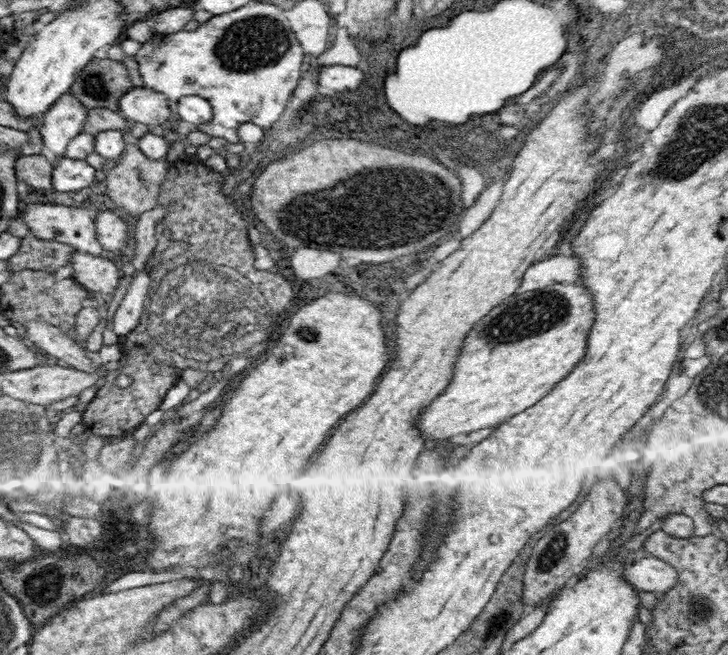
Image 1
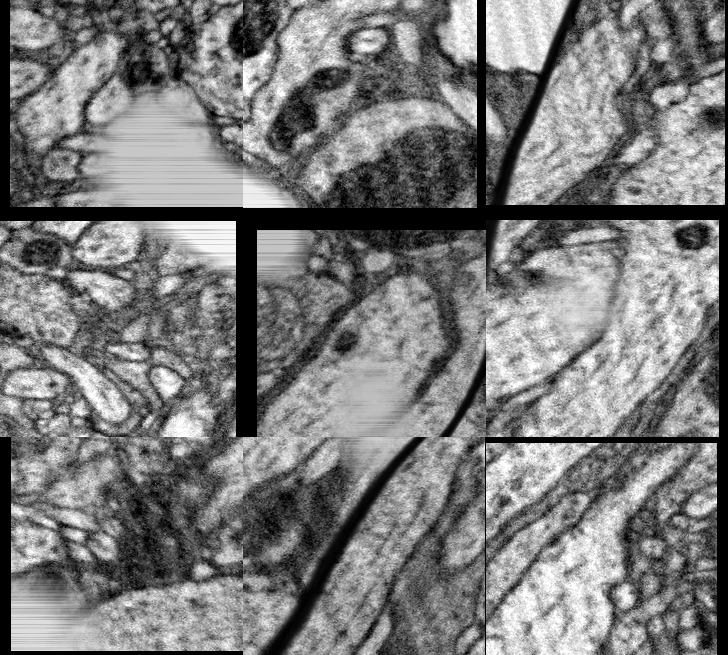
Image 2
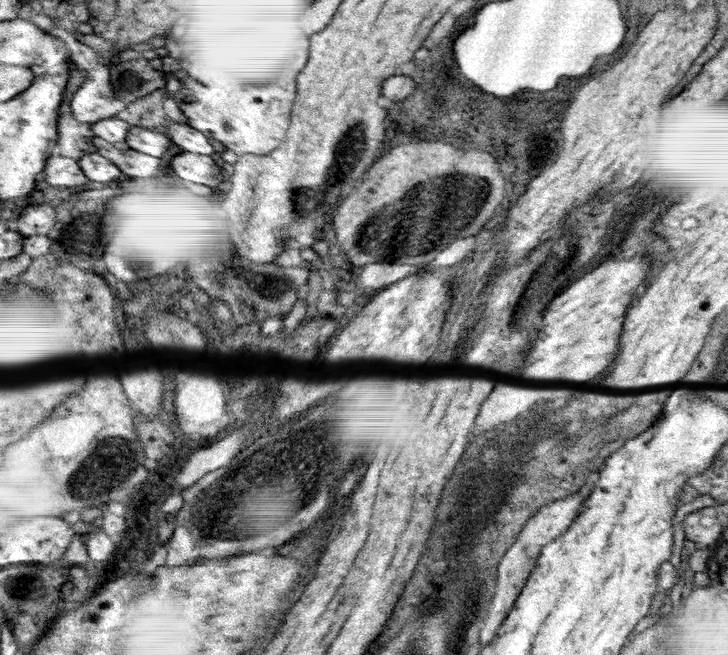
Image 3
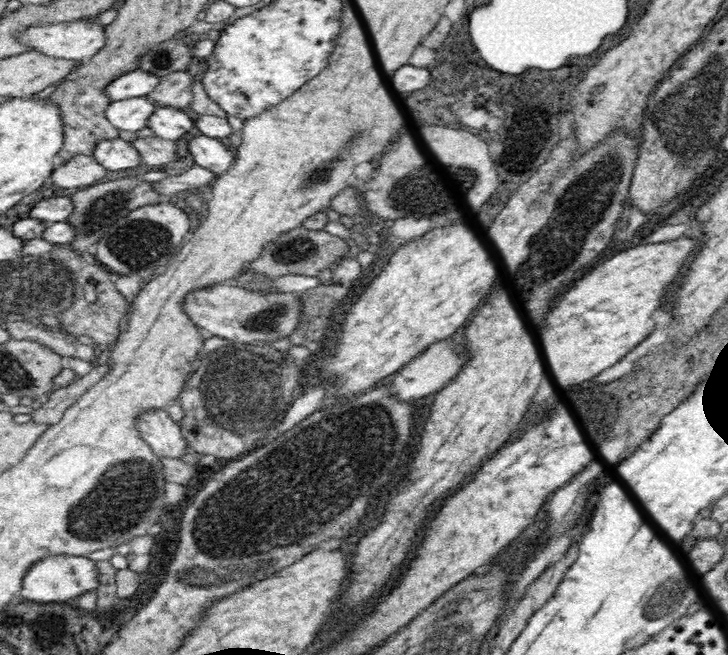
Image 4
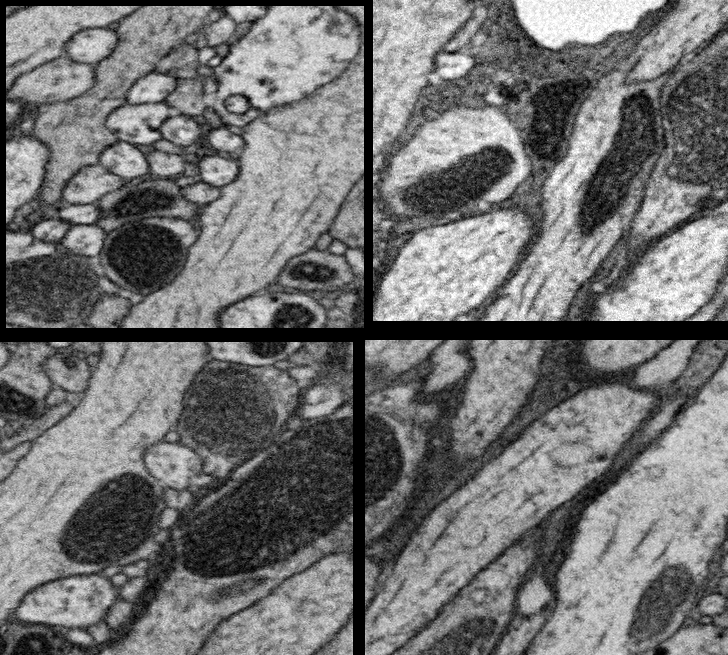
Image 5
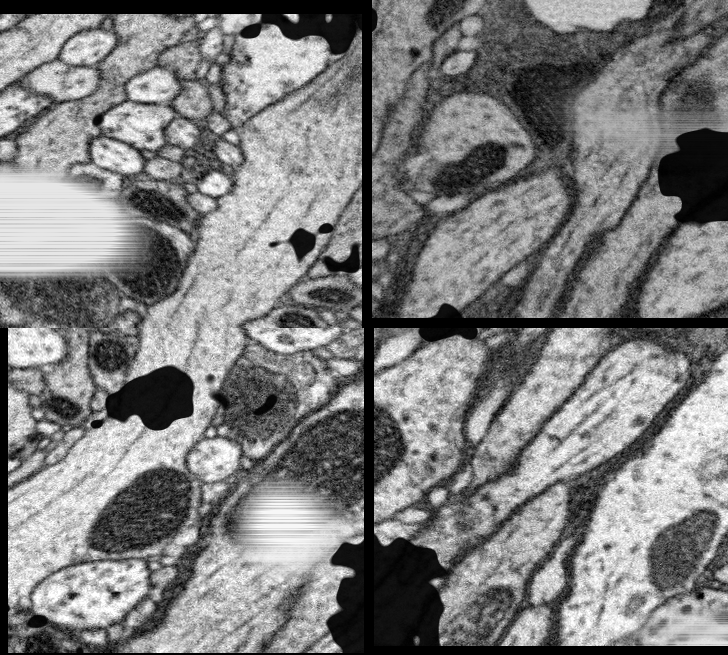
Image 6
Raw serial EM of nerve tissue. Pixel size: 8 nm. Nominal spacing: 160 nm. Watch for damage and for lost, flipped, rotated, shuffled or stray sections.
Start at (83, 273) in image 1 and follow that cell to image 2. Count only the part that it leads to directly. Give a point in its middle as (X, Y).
(111, 293)

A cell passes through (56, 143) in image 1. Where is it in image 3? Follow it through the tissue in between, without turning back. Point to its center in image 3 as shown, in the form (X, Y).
(98, 100)

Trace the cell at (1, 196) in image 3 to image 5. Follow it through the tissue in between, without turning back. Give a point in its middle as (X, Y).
(18, 170)

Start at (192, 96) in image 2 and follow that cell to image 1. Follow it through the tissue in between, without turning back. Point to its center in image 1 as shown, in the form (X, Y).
(144, 105)

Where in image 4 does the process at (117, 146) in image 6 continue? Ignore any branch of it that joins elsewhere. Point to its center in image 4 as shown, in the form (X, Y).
(117, 154)

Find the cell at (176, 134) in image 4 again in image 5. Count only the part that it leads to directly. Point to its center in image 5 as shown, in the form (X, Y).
(182, 130)

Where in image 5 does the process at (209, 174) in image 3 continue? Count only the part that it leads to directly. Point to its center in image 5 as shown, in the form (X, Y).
(218, 171)

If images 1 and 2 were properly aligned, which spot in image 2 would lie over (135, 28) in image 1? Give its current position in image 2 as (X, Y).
(164, 22)

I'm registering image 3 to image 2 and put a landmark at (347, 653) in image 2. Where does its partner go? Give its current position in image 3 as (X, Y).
(350, 654)

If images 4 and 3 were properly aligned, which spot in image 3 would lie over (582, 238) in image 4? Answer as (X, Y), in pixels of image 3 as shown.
(590, 241)

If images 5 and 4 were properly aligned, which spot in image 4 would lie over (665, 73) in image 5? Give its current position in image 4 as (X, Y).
(647, 85)

